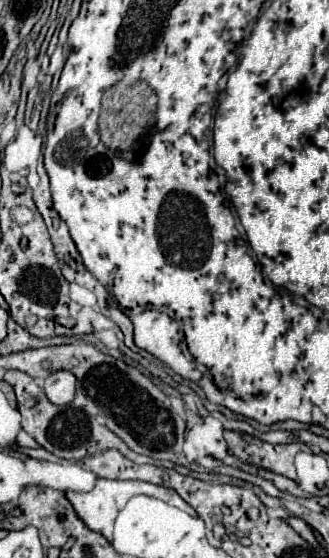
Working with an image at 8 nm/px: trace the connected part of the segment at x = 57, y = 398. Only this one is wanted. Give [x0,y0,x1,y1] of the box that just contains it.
[44,370,76,404]

